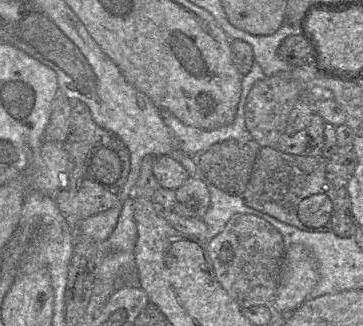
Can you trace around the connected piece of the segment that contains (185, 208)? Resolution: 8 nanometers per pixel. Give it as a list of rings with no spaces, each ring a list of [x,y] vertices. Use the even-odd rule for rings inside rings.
[[[188,177],[175,190],[173,212],[186,218],[202,219],[210,204],[210,192],[206,183],[196,177]]]

